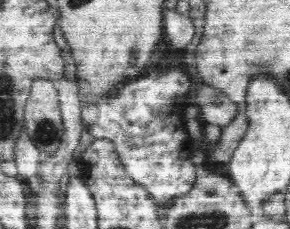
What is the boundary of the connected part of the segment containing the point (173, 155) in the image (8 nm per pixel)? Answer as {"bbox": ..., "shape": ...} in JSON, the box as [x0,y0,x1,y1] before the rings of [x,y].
{"bbox":[81,48,202,208],"shape":[[[172,48],[169,51],[171,51],[171,56],[168,65],[163,70],[153,70],[147,76],[143,76],[141,80],[133,80],[133,82],[117,88],[117,92],[113,92],[113,96],[109,96],[109,98],[85,104],[81,112],[81,122],[84,128],[96,139],[106,138],[113,143],[115,152],[127,174],[137,184],[144,186],[149,196],[162,208],[167,207],[175,197],[187,194],[195,184],[195,174],[202,171],[195,170],[195,164],[189,160],[191,140],[185,129],[184,105],[175,102],[180,97],[191,98],[195,82],[183,71],[180,53],[174,52]]]}

